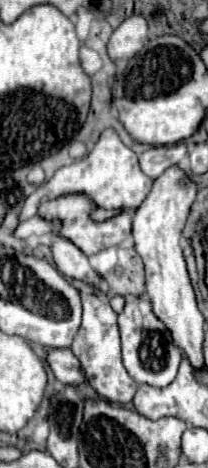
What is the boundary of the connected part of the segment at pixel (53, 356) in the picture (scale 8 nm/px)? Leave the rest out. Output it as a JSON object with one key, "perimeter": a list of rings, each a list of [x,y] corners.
{"perimeter":[[[49,349],[47,363],[49,363],[51,371],[55,373],[57,381],[61,381],[63,385],[79,387],[81,383],[87,381],[83,367],[71,349]]]}

